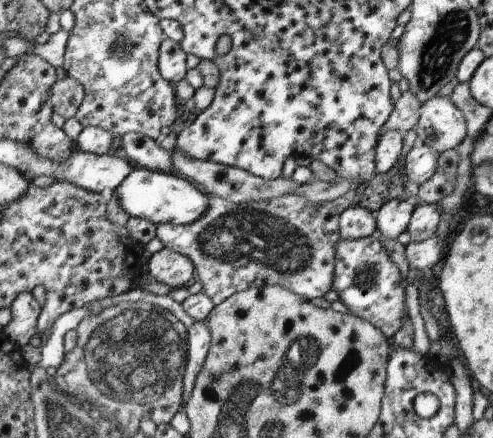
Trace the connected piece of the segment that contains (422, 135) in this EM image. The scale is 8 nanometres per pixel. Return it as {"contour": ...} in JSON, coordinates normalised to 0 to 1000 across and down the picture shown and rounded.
{"contour":[[[897,215],[854,240],[840,297],[848,326],[868,331],[888,352],[929,338],[945,315],[947,283],[931,247]]]}

